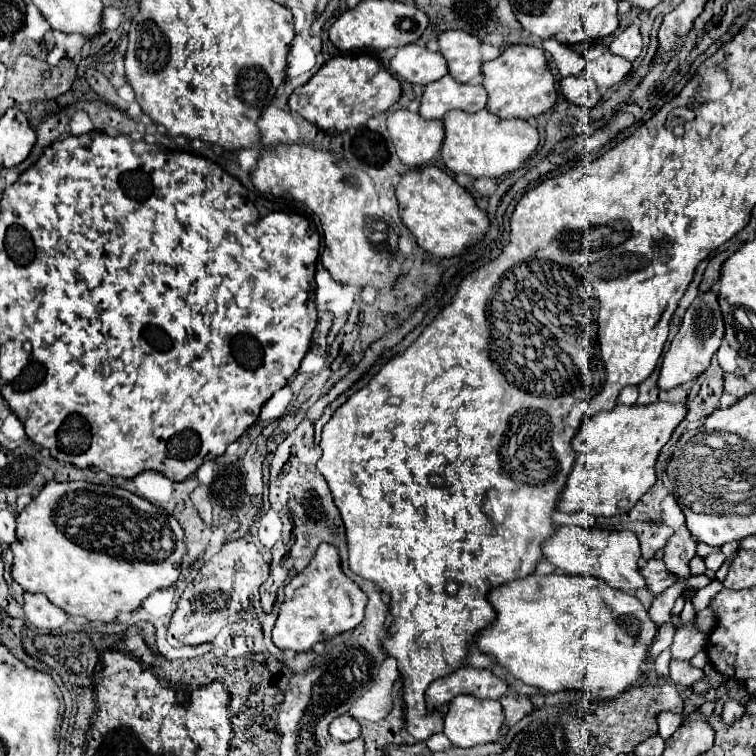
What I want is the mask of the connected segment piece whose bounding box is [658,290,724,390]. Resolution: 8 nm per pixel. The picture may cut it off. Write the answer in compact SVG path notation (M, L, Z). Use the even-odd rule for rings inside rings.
M708 290L708 292L700 294L684 314L682 326L680 326L678 334L674 336L670 350L666 352L666 356L662 360L660 378L658 378L660 388L670 390L682 382L690 382L690 380L698 378L698 374L702 374L710 366L710 360L716 354L716 350L720 348L722 338L724 338L724 322L722 322L722 312L718 306L718 294Z

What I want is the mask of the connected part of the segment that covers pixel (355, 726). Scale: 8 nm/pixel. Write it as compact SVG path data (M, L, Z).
M344 714L344 716L338 716L330 724L330 734L332 734L332 738L336 738L340 742L350 742L360 736L360 724L350 714Z

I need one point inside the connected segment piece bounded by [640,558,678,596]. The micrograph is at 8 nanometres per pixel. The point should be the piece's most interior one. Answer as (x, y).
(658, 577)

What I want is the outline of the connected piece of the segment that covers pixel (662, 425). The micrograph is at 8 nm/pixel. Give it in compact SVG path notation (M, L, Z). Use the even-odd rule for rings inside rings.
M654 402L646 406L626 406L618 404L610 412L598 412L592 418L588 418L580 432L572 440L572 448L576 452L574 468L568 476L566 488L560 496L558 510L560 512L574 512L574 510L586 510L592 516L614 516L620 512L628 512L656 482L654 466L660 456L660 450L670 440L674 428L684 420L686 406L678 402Z

